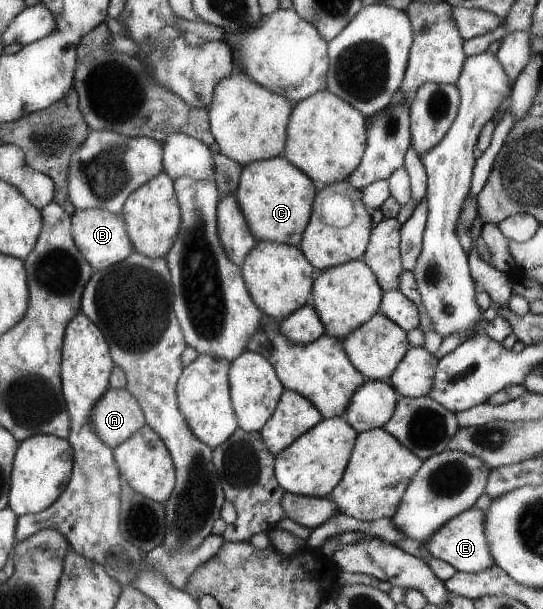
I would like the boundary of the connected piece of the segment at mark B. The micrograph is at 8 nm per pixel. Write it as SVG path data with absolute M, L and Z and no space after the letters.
M78 209L71 216L71 224L75 244L93 270L105 270L115 263L122 262L134 252L127 234L126 222L120 213L113 214L103 209Z

